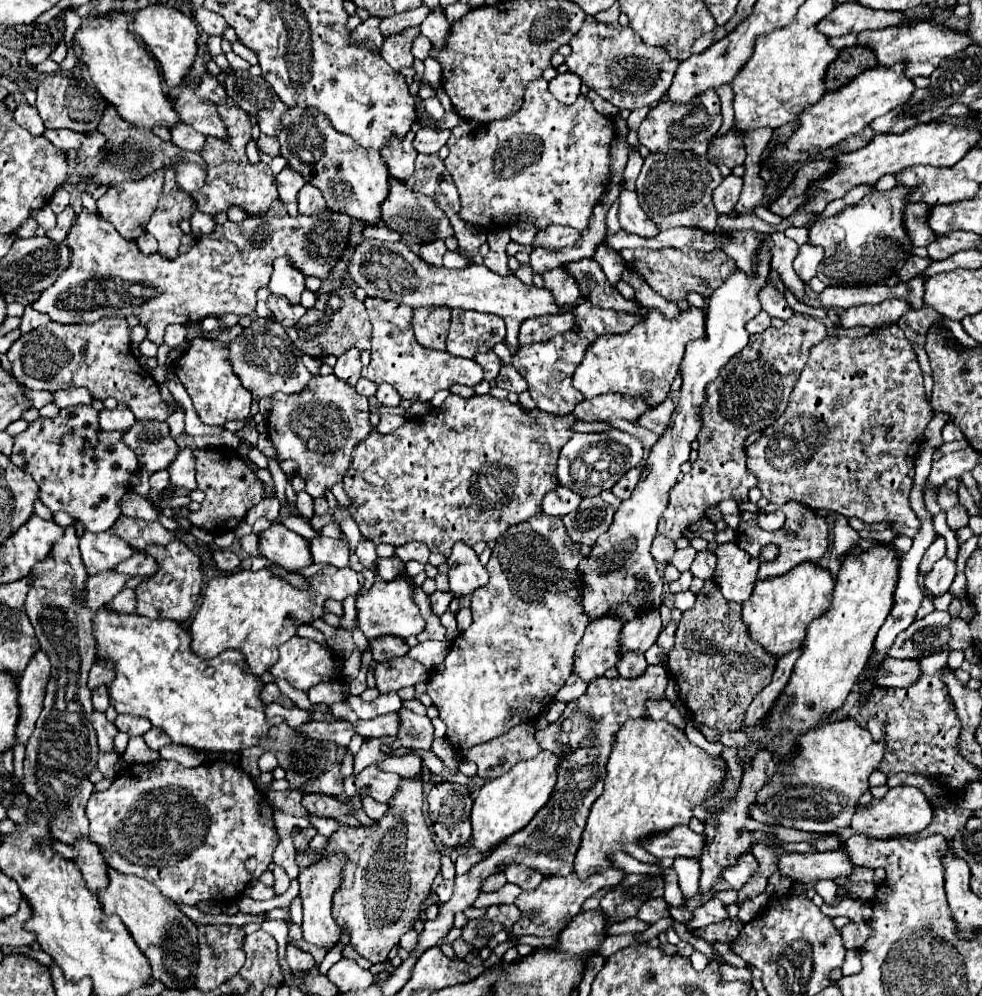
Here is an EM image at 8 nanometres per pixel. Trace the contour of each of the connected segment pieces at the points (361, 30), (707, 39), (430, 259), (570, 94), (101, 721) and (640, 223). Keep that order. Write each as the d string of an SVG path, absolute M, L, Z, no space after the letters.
M368 17L353 30L352 37L360 43L368 43L374 53L380 53L380 45L383 43L383 37L380 33L380 19Z
M714 31L712 35L708 35L708 33L706 33L704 37L698 37L698 39L696 39L696 43L694 43L694 47L692 47L692 53L696 55L696 53L702 53L704 49L708 49L708 47L710 47L710 45L712 45L712 43L718 39L716 35L718 35L718 33Z
M432 241L420 247L420 257L428 263L428 265L442 265L442 257L446 253L444 241Z
M562 73L550 81L550 93L564 105L572 105L580 95L580 77L576 73Z
M94 711L92 713L92 727L98 733L98 747L100 747L100 751L112 753L114 751L112 743L114 743L114 737L118 733L116 727L114 727L114 723L110 723L102 711Z
M622 189L620 193L620 205L618 205L618 221L620 227L628 233L642 235L642 237L654 237L658 233L658 227L652 219L646 217L642 207L638 205L638 197L634 191Z

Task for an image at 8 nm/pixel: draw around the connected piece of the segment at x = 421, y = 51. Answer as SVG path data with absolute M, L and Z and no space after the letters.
M418 35L418 37L412 41L412 55L414 55L416 59L426 59L428 53L430 53L430 49L432 49L432 43L430 43L424 35Z

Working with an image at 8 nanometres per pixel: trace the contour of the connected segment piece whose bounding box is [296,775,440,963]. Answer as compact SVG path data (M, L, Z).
M422 775L418 779L402 779L400 789L392 795L392 801L388 801L390 805L388 813L384 813L380 821L372 823L370 827L340 825L330 835L328 845L324 849L296 851L296 863L300 869L320 861L324 855L334 855L334 853L346 855L342 883L340 883L340 889L336 889L332 897L332 915L340 927L346 925L350 929L350 945L372 963L382 963L392 951L392 947L400 941L400 937L412 929L412 921L418 917L420 903L428 897L432 881L440 871L440 851L434 845L432 831L424 821L422 799L424 799Z

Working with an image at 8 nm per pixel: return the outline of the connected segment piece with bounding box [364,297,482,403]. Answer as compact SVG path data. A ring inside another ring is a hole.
M368 297L364 301L368 315L370 315L370 323L372 323L372 361L368 365L368 379L376 385L380 383L390 383L402 399L408 401L430 401L438 391L442 389L450 389L452 385L460 383L460 385L468 385L474 387L480 379L482 379L482 369L476 361L472 359L454 359L450 353L444 351L432 351L432 349L424 349L416 339L414 339L414 329L412 329L412 307L408 305L400 305L398 301L386 301L386 299L378 299L378 297Z

